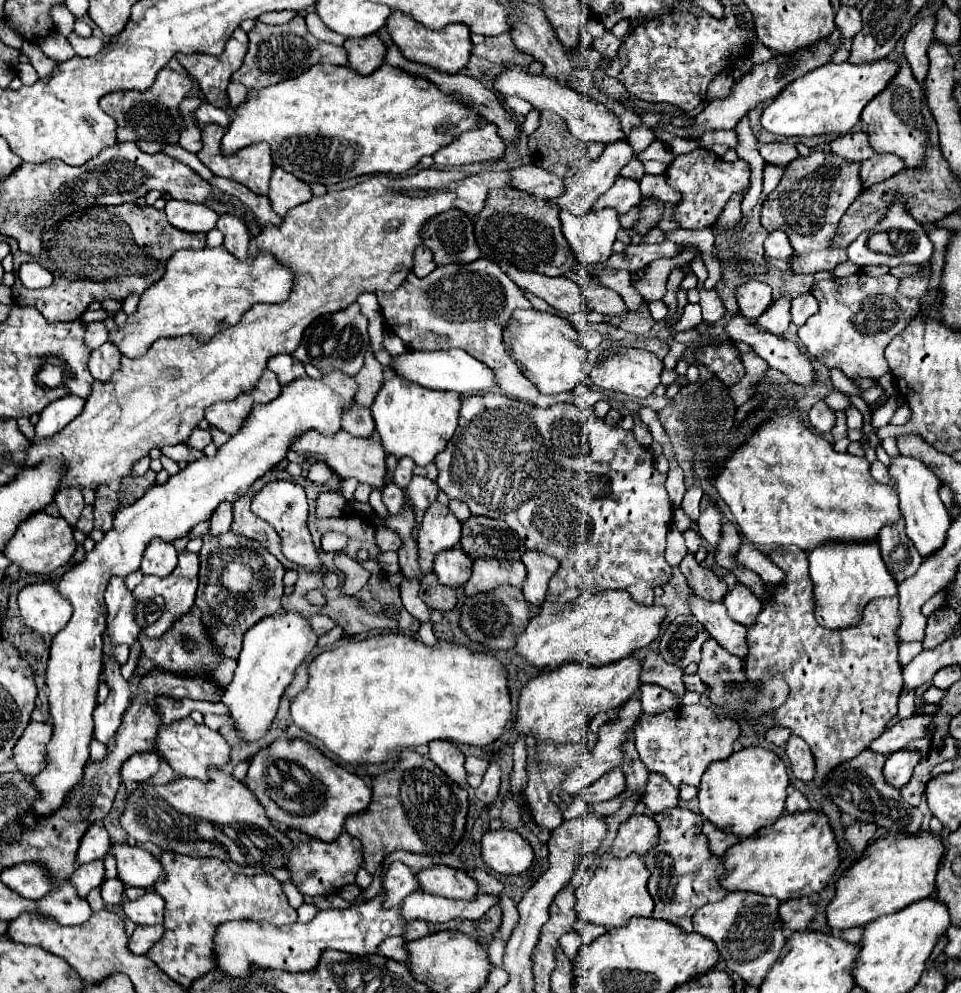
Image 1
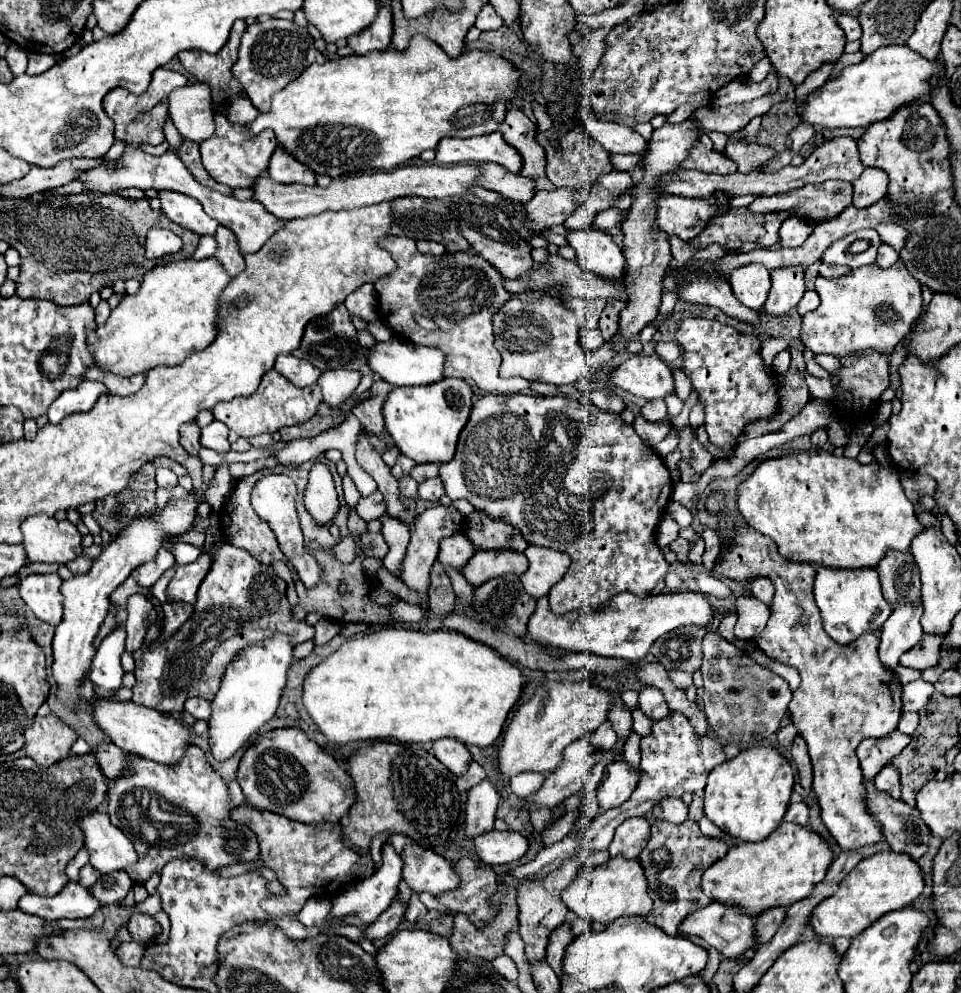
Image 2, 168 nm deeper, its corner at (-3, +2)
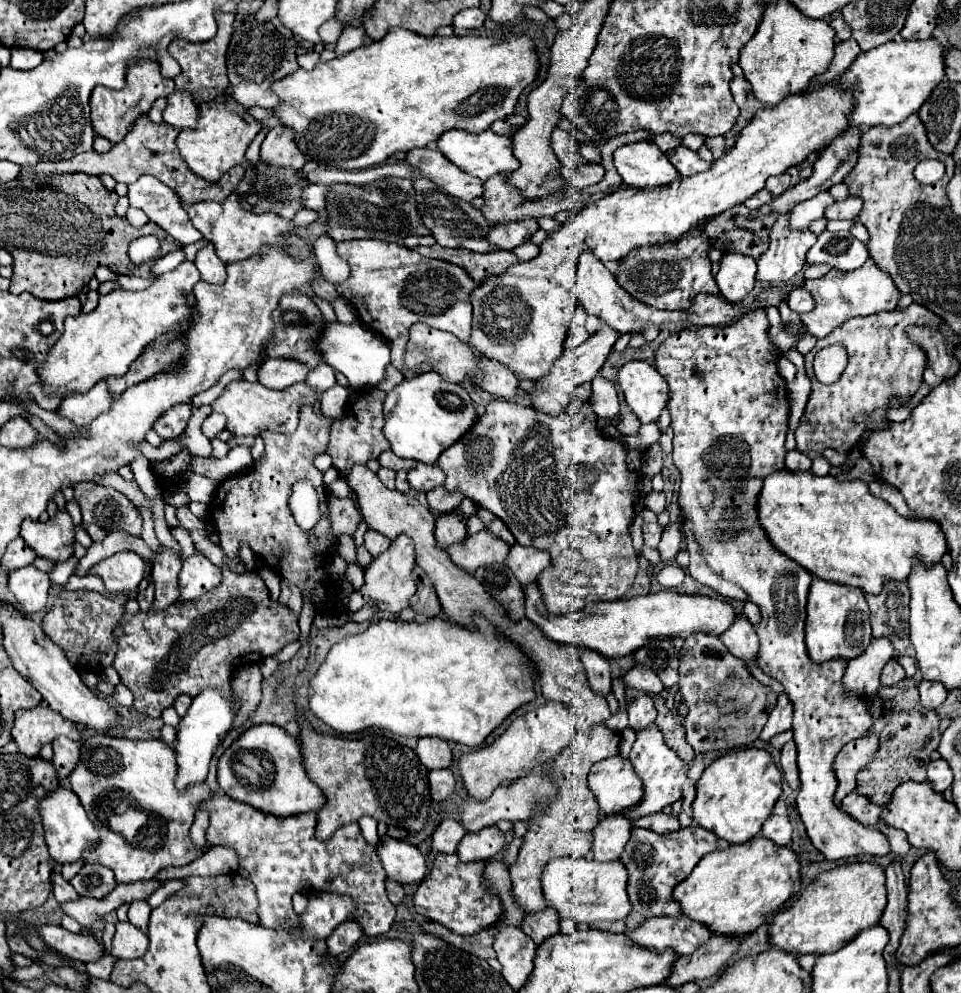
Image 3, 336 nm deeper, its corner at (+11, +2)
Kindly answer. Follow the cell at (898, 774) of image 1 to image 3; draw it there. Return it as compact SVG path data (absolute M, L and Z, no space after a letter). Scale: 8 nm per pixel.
M850 792L842 804L840 804L842 812L846 812L850 818L858 820L860 824L868 826L868 828L874 828L880 820L880 810L876 804L870 804L870 800L866 800L864 796L858 796L856 792Z

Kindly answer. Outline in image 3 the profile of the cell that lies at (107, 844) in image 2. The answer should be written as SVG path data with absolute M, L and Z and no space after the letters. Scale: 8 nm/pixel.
M56 786L54 790L48 790L42 796L42 800L38 802L38 812L42 818L44 840L46 840L48 852L60 864L82 860L82 852L90 844L94 844L94 840L98 840L98 832L96 832L94 824L88 820L86 810L82 808L78 796L74 796L74 792L64 786Z

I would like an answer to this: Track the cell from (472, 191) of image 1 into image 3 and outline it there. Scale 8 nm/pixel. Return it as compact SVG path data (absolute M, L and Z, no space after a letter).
M310 184L304 194L302 194L302 202L306 208L314 210L314 212L324 212L324 198L326 198L326 190L328 186L324 184Z

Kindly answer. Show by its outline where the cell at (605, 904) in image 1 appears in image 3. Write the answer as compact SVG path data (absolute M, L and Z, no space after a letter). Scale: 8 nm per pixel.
M554 858L542 872L542 890L550 906L560 918L572 918L574 922L590 924L596 920L624 920L632 904L626 896L628 872L620 860L596 862L592 858Z

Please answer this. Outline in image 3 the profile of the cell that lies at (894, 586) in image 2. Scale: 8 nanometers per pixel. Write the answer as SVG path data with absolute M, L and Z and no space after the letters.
M890 582L878 596L866 596L870 606L872 636L884 636L892 642L896 654L906 654L910 646L910 590L906 582Z

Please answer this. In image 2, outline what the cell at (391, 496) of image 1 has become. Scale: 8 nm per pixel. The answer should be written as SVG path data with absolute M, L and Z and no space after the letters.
M376 490L372 496L360 498L360 502L356 504L354 510L356 510L358 516L364 518L366 522L376 520L376 518L382 518L382 516L386 514L386 502L384 502L384 496Z

